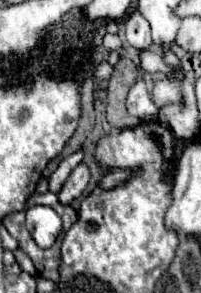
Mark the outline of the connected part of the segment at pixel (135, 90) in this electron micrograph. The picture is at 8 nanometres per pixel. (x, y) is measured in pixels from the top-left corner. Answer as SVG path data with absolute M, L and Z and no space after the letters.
M140 77L134 87L130 89L128 93L128 101L126 101L126 107L128 107L128 113L142 119L142 121L158 121L158 107L152 103L150 99L150 93L148 93L148 87L146 87L146 81Z

